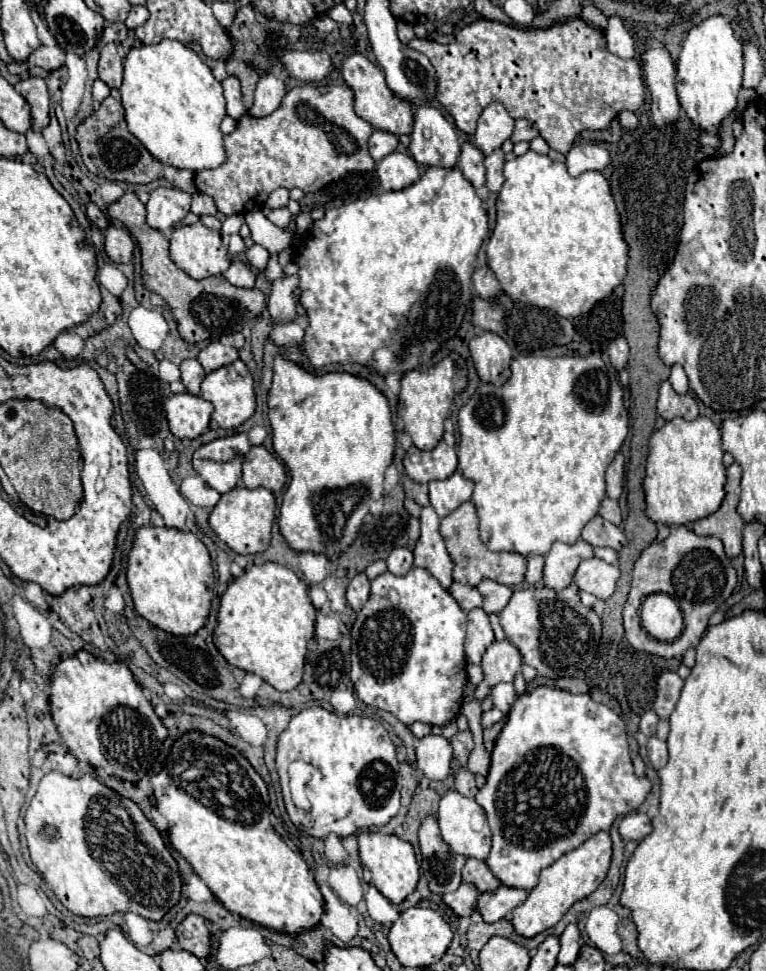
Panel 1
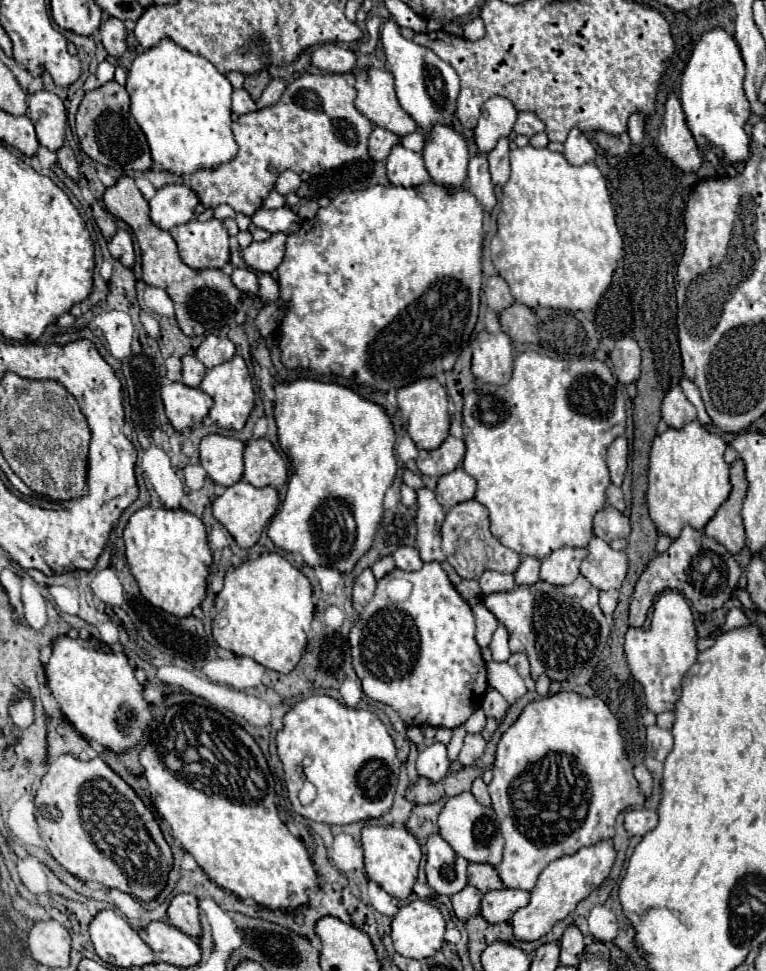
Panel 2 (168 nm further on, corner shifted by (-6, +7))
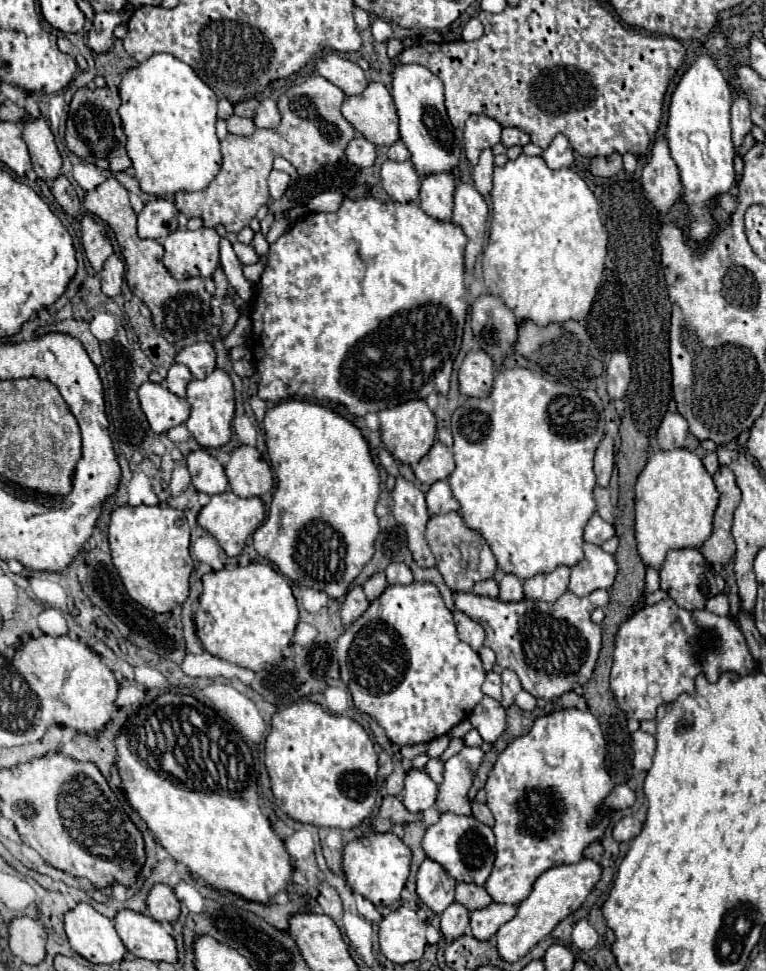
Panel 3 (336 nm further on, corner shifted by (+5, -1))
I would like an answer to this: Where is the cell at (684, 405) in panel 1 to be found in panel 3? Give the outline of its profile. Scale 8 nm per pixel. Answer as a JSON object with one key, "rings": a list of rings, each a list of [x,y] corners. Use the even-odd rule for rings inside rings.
{"rings":[[[668,412],[658,428],[658,446],[662,450],[680,448],[688,436],[688,422],[680,412]]]}

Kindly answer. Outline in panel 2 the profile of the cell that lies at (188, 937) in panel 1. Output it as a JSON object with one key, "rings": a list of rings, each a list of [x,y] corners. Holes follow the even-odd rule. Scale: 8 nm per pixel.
{"rings":[[[177,894],[169,908],[167,908],[167,922],[179,928],[181,932],[197,938],[201,934],[201,924],[199,924],[199,906],[197,898],[193,894]]]}

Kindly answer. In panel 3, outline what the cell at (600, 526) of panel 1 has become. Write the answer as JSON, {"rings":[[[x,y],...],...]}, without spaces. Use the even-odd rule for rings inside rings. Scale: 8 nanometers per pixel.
{"rings":[[[594,514],[588,524],[586,524],[586,530],[584,530],[584,540],[590,542],[590,544],[602,544],[606,540],[610,540],[614,536],[614,526],[606,520],[602,520],[598,514]]]}

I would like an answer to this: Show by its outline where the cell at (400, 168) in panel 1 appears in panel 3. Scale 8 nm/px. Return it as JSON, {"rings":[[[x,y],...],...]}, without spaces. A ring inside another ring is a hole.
{"rings":[[[386,160],[380,172],[382,188],[396,202],[412,202],[420,192],[420,174],[414,170],[412,162]]]}

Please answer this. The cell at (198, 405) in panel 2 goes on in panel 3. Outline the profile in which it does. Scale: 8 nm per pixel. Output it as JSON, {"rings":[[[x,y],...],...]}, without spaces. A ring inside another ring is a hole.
{"rings":[[[142,384],[142,388],[138,390],[138,398],[148,424],[156,434],[166,434],[170,428],[184,424],[192,410],[188,400],[174,396],[164,384]]]}

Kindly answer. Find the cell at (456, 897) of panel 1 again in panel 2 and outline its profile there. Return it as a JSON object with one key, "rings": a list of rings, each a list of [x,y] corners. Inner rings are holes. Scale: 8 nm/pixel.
{"rings":[[[465,886],[461,892],[451,896],[451,904],[453,904],[453,912],[459,920],[467,922],[469,918],[479,914],[481,908],[481,892],[475,886]]]}

